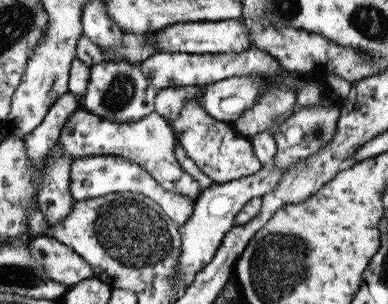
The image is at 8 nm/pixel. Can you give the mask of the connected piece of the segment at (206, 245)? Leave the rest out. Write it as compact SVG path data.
M271 165L263 166L257 173L227 183L211 184L201 192L192 211L192 216L179 227L182 239L181 254L179 254L179 266L177 266L177 279L185 279L191 283L195 275L205 265L211 263L215 253L223 241L225 234L235 226L236 213L254 197L261 197L265 192L271 191L288 170L279 169Z

